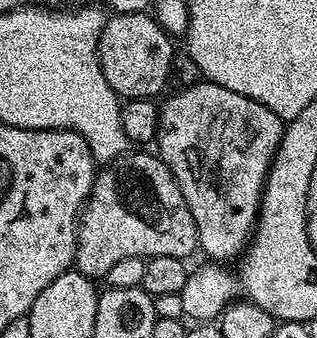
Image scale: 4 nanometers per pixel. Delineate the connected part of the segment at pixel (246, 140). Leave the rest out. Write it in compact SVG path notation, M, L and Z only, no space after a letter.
M202 79L196 85L175 91L177 93L173 97L165 96L164 103L162 101L159 106L160 123L154 140L156 145L160 144L158 156L174 175L182 191L182 199L186 199L186 207L190 207L190 215L194 215L199 252L204 252L208 256L205 258L212 263L235 262L247 250L256 228L264 184L284 138L286 122L274 115L270 107L246 95L238 95L238 91L218 87L218 83L213 81Z

